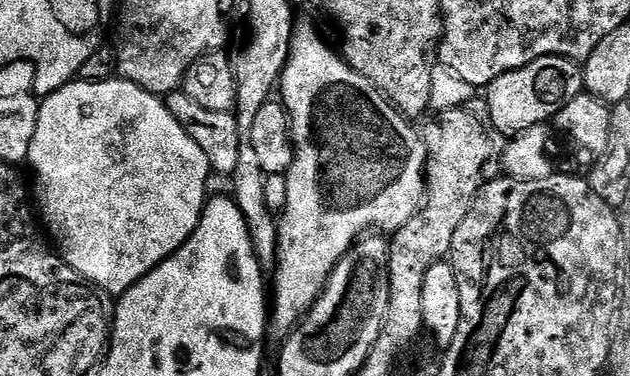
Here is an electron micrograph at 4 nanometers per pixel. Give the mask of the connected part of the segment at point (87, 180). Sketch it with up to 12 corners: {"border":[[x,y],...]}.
{"border":[[119,76],[40,102],[70,268],[125,294],[192,235],[206,152]]}

